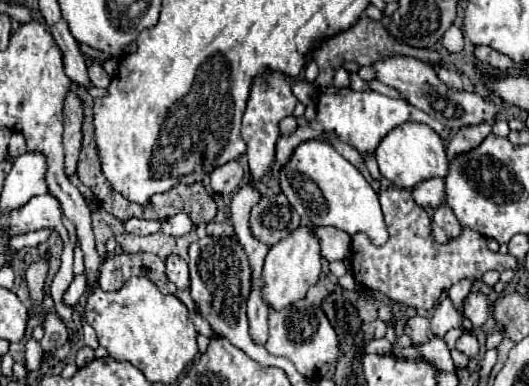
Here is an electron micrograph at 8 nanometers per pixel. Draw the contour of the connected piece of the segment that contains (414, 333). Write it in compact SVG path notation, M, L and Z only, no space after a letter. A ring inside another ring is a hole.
M414 316L408 320L406 324L406 334L412 338L412 344L414 346L420 346L420 344L426 344L430 342L432 338L436 338L430 330L430 320L428 318L422 318L422 316Z

